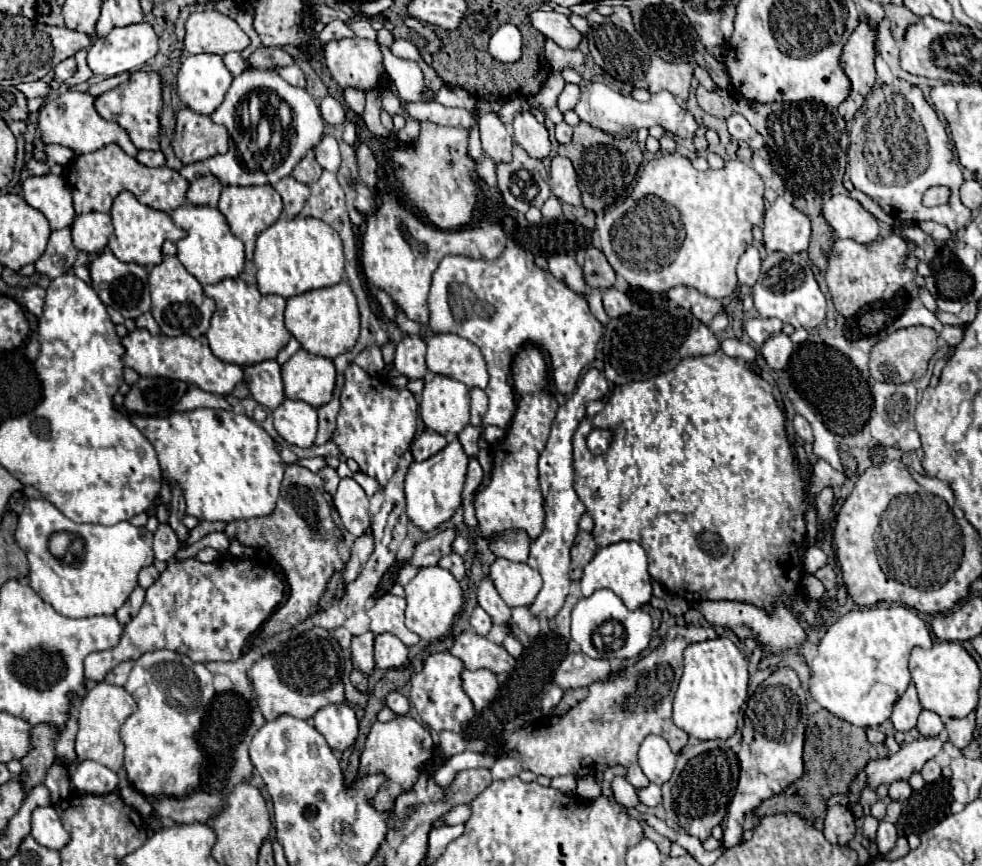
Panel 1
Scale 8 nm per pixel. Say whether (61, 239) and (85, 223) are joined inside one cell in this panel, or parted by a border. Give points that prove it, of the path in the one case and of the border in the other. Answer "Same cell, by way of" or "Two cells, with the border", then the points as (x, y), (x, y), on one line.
Two cells, with the border (71, 227), (73, 244), (75, 245), (75, 248), (77, 248), (78, 251)

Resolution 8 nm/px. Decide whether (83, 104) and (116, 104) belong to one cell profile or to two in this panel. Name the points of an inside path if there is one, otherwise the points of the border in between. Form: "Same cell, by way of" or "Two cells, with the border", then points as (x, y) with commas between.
Two cells, with the border (95, 97), (94, 105), (99, 116), (122, 126), (129, 133), (131, 142), (140, 151)

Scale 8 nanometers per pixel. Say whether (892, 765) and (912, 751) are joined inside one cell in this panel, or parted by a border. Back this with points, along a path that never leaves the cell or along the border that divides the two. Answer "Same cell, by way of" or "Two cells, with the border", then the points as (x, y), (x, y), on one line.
Same cell, by way of (892, 764)

